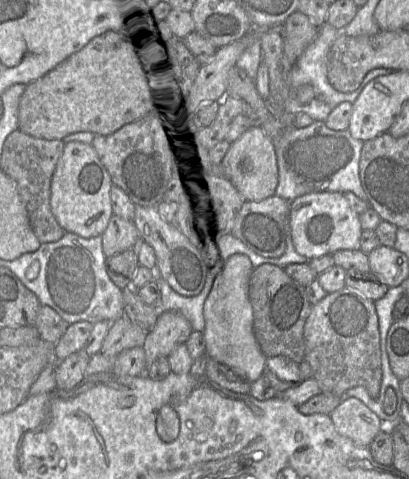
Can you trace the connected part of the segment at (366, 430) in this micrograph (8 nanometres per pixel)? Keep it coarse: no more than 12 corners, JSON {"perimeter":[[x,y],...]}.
{"perimeter":[[354,397],[329,415],[340,435],[369,447],[384,425]]}

